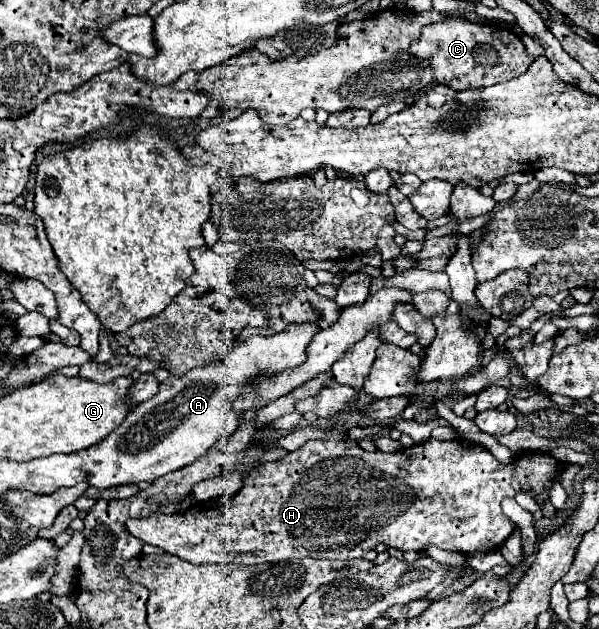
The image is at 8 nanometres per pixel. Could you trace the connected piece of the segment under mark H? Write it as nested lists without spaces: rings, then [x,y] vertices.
[[[347,438],[347,440],[309,440],[305,442],[299,450],[289,452],[287,456],[273,460],[273,462],[265,462],[257,468],[253,468],[251,472],[247,472],[245,480],[243,480],[243,488],[231,496],[227,500],[225,506],[217,506],[213,510],[213,500],[207,502],[195,502],[191,508],[175,512],[175,514],[161,514],[155,512],[147,518],[131,518],[127,520],[127,530],[129,534],[133,534],[135,538],[143,540],[145,544],[153,544],[159,546],[163,552],[179,556],[185,562],[191,564],[263,564],[263,562],[283,562],[283,560],[293,560],[293,558],[323,558],[323,560],[351,560],[351,558],[361,558],[367,550],[373,550],[377,544],[387,544],[393,546],[397,550],[411,550],[411,552],[425,552],[429,546],[437,546],[441,550],[457,550],[457,552],[487,552],[487,550],[495,550],[499,548],[499,544],[513,532],[513,522],[501,514],[501,500],[505,496],[515,496],[517,492],[529,492],[535,500],[549,500],[549,490],[551,490],[551,482],[555,478],[559,470],[559,464],[553,456],[549,454],[541,454],[541,452],[525,452],[523,456],[517,456],[517,460],[513,460],[513,464],[503,466],[489,450],[485,450],[483,446],[463,440],[463,438],[455,438],[449,442],[441,442],[435,438],[429,438],[427,442],[421,444],[413,444],[411,448],[401,448],[393,454],[385,454],[385,452],[365,452],[357,446],[355,440]]]

